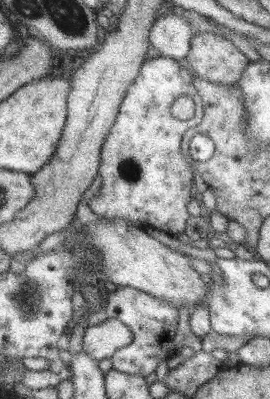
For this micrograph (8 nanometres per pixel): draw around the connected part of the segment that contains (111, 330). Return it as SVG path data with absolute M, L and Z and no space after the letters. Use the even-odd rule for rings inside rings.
M108 319L96 326L88 326L83 337L83 349L99 361L112 358L122 347L132 343L134 333L121 320Z

